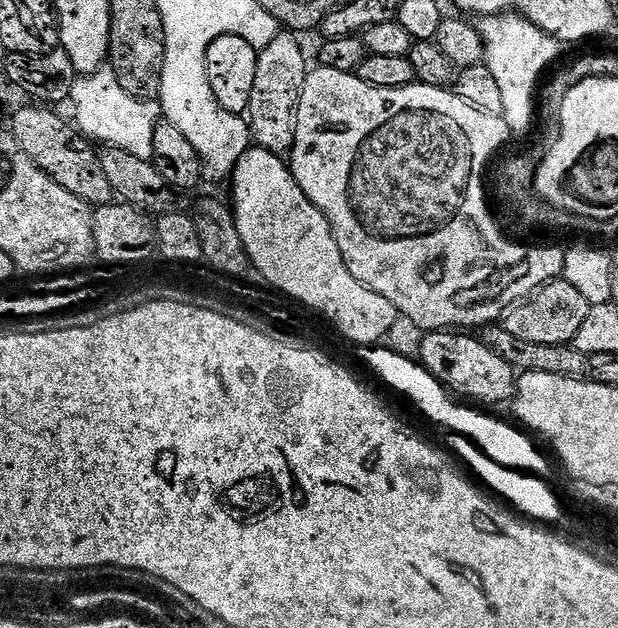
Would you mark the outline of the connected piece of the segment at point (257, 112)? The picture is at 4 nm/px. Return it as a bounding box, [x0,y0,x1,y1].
[247,31,307,154]

